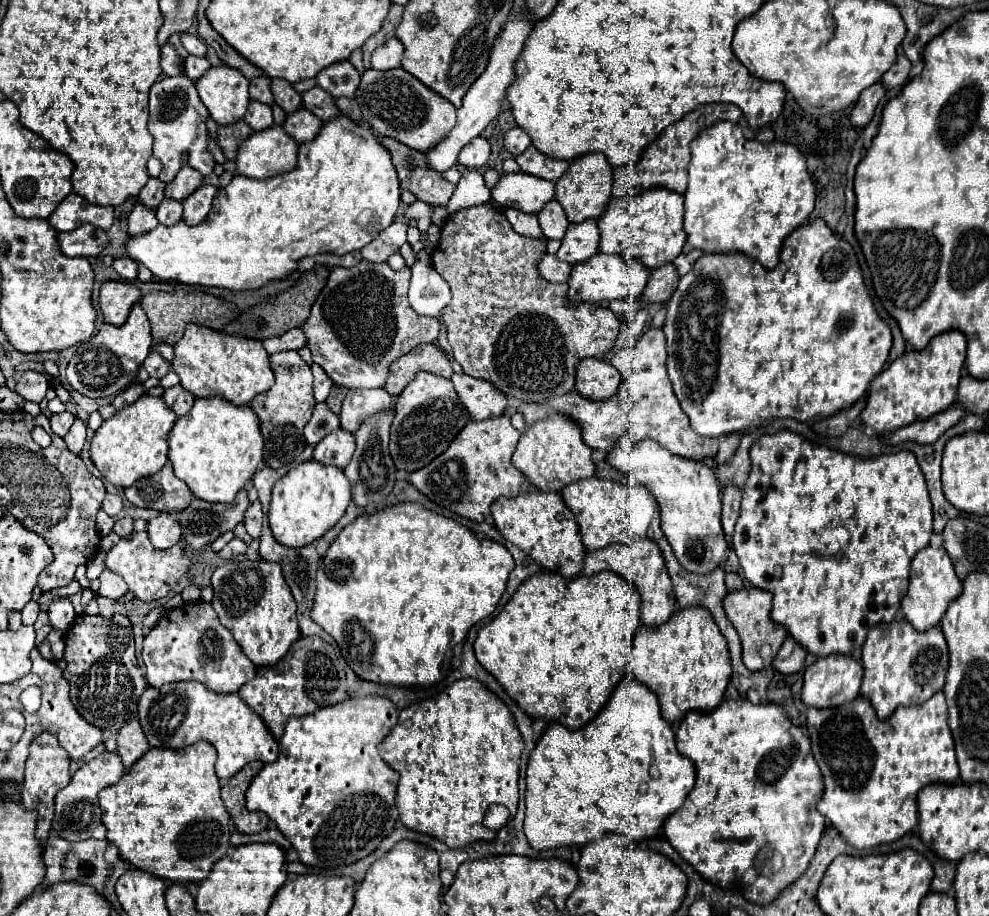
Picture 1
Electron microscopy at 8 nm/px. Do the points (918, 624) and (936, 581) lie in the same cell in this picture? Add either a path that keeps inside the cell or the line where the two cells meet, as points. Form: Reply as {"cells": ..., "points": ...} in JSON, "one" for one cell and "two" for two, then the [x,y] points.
{"cells":"one","points":[[928,622]]}

